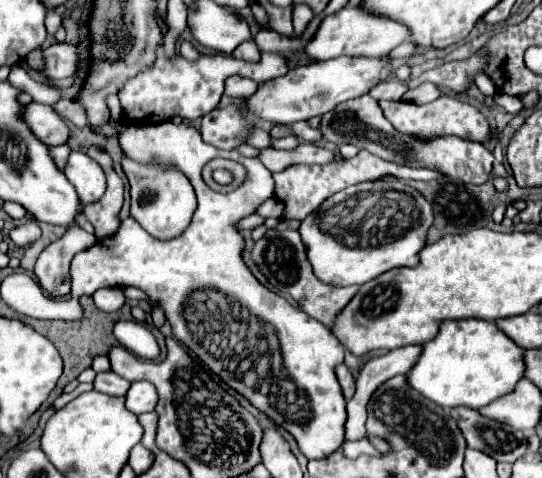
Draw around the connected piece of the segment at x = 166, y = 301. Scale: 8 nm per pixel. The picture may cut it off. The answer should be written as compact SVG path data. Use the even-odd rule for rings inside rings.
M161 122L161 124L147 124L147 126L127 126L127 128L125 128L125 130L123 130L123 132L119 134L119 144L121 144L121 148L123 148L123 152L125 152L125 154L127 154L129 158L133 158L133 160L139 160L139 162L143 162L143 164L149 164L149 162L153 162L153 160L157 160L157 162L161 162L161 164L173 164L173 166L177 166L177 168L179 168L179 170L181 170L181 172L183 172L183 174L185 174L185 176L189 178L189 182L191 182L191 186L195 188L195 194L197 194L197 200L199 200L199 206L197 206L197 210L195 210L195 214L193 214L193 220L191 220L191 224L187 226L187 230L185 230L185 232L183 232L181 236L177 236L177 238L173 238L173 240L157 240L157 238L153 238L151 234L147 234L147 232L145 232L145 230L143 230L143 228L141 228L141 226L139 226L139 224L137 224L137 222L135 222L133 218L127 218L127 220L123 220L123 222L121 222L121 226L119 226L119 230L117 230L117 232L115 232L113 236L109 236L109 238L103 238L103 240L99 240L99 242L95 242L95 244L93 244L93 246L91 246L89 250L85 250L85 252L79 252L77 256L74 256L70 266L70 276L71 278L73 278L73 288L71 288L71 296L73 296L75 300L79 300L81 296L93 296L93 292L97 292L97 288L125 288L125 286L135 286L135 288L141 288L141 290L145 290L145 292L147 292L147 294L151 296L151 300L153 300L153 302L157 300L157 304L161 304L161 308L165 310L165 314L167 314L167 320L169 320L169 324L171 324L171 328L173 328L173 336L175 336L175 338L177 338L179 342L183 342L183 344L185 344L185 346L190 351L195 352L195 354L199 356L199 360L202 363L207 364L207 366L209 366L209 368L211 368L211 370L213 370L215 374L219 374L219 376L221 376L221 380L223 380L225 384L229 384L231 388L235 388L237 392L241 392L243 396L247 396L247 398L251 400L251 404L253 404L255 408L259 408L259 410L261 410L261 412L265 412L265 414L267 414L267 416L269 416L271 420L275 420L275 422L277 422L279 426L283 426L285 430L289 430L289 432L293 434L293 438L297 440L297 444L299 444L299 450L301 450L301 452L303 452L303 454L305 454L305 456L307 456L309 460L317 460L317 458L325 458L325 456L329 456L331 452L335 452L335 450L337 450L337 448L341 446L341 442L345 440L345 416L347 416L347 412L345 412L345 398L343 396L341 386L339 386L339 382L337 382L337 378L335 378L335 366L343 362L343 356L345 356L345 348L343 348L343 346L339 344L339 340L337 340L337 336L333 336L333 332L331 332L329 328L325 328L325 326L321 324L321 322L317 322L317 320L313 320L313 318L309 318L309 316L307 316L307 314L305 314L305 312L303 312L301 308L297 308L297 306L291 306L291 304L289 304L289 302L287 302L285 298L281 298L281 296L277 296L275 292L271 292L271 290L267 290L267 288L265 288L263 284L259 284L259 280L257 280L257 278L253 276L253 272L249 270L249 266L247 266L247 264L243 262L243 256L241 256L241 254L243 254L243 248L245 248L245 240L243 240L243 236L241 236L241 232L239 232L239 230L235 228L235 224L237 224L239 220L243 220L243 218L247 218L247 216L251 216L251 214L255 214L255 212L257 212L257 208L259 208L259 206L261 206L261 204L263 204L265 200L269 200L269 198L273 198L273 188L275 188L275 184L273 184L273 176L271 176L271 172L269 172L269 170L267 170L267 168L265 168L265 166L261 164L261 160L259 160L259 158L245 158L245 156L241 156L239 152L225 152L225 150L219 150L219 148L213 148L213 146L209 146L209 144L205 144L205 142L203 142L203 138L201 138L201 134L199 134L199 132L197 132L197 130L195 130L193 126L189 126L189 124L185 124L185 122L181 122L181 124L173 124L173 122ZM215 156L217 156L217 158L227 158L227 160L235 160L235 162L239 162L239 164L243 164L243 166L245 166L245 170L247 170L247 178L245 178L245 182L243 182L243 184L241 184L241 186L239 186L237 190L233 190L233 192L229 192L229 194L219 194L219 192L213 192L213 190L211 190L211 188L209 188L209 186L207 186L207 184L203 182L203 178L201 178L201 170L203 170L203 166L205 166L207 162L211 162L211 160L213 160ZM193 320L197 320L197 324L201 324L201 326L205 324L205 334L203 334L203 336L199 336L199 334L195 334L195 332L191 330L191 326L195 324ZM293 384L295 384L295 388L297 388L293 396L267 396L267 394L271 394L271 390L275 390L275 388L277 388L277 390L285 390L285 388L289 388L289 386L291 386L289 390L293 392Z

